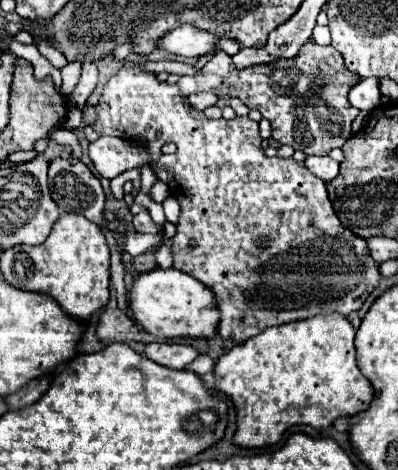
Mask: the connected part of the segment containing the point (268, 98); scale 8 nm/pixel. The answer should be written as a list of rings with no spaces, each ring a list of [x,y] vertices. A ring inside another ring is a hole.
[[[309,40],[291,60],[277,58],[269,64],[249,66],[245,70],[235,70],[231,58],[219,52],[203,66],[201,74],[181,76],[177,84],[185,97],[209,88],[217,88],[225,100],[237,96],[245,106],[257,108],[261,116],[271,122],[273,138],[279,144],[289,144],[307,156],[325,156],[331,148],[341,148],[351,136],[351,122],[359,110],[349,106],[347,94],[357,80],[361,80],[359,74],[349,74],[349,70],[345,70],[343,58],[333,46],[319,46]],[[313,84],[315,92],[311,92]]]

